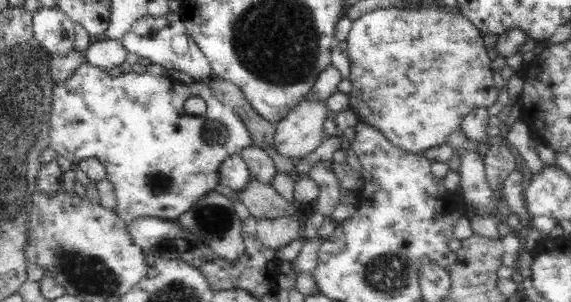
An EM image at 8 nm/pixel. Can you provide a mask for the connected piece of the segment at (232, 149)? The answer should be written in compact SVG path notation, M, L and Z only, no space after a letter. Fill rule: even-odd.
M85 60L67 81L53 88L49 147L74 164L88 158L98 159L106 167L106 179L113 184L116 212L127 224L146 217L177 219L218 186L218 172L226 157L239 154L242 148L253 144L242 119L223 104L207 84L196 81L182 84L170 76L152 76L148 73L126 72L110 76L108 71ZM194 96L206 103L208 110L204 116L186 112L184 104Z

